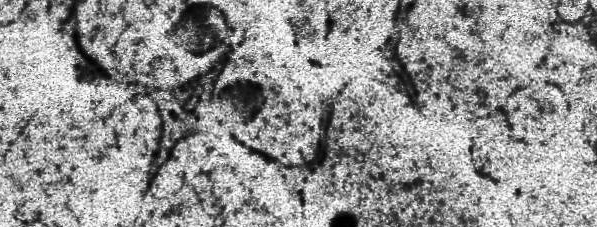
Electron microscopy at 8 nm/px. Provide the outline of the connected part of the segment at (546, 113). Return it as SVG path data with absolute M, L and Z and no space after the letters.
M535 80L535 82L529 82L529 84L517 88L505 100L503 124L509 128L511 136L517 140L545 142L559 130L565 116L567 116L567 102L561 94L559 86L553 82L547 82L547 80Z

